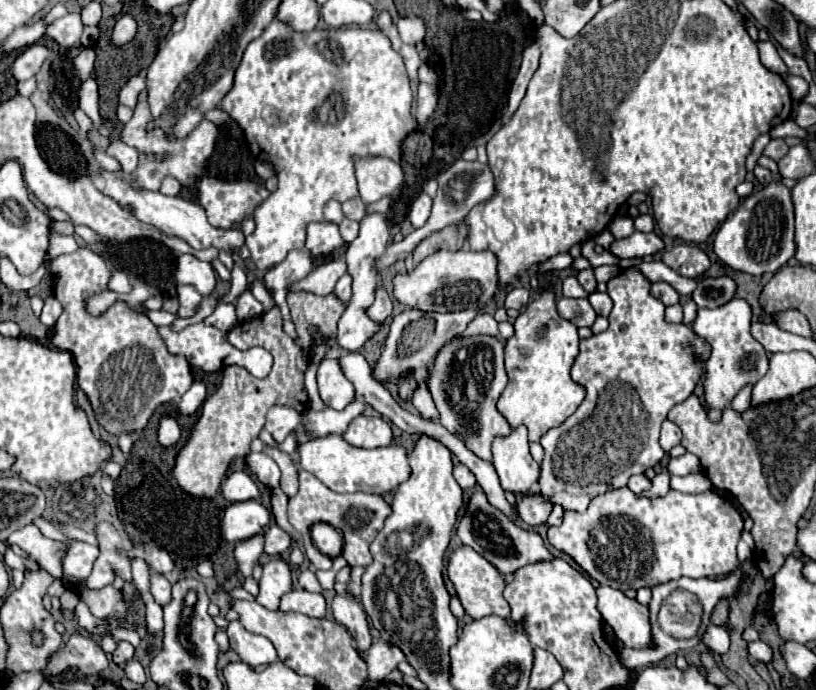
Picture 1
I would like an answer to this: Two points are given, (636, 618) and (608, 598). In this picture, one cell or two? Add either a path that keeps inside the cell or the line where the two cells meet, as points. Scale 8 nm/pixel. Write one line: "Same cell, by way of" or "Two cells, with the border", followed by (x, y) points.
Same cell, by way of (619, 610)

